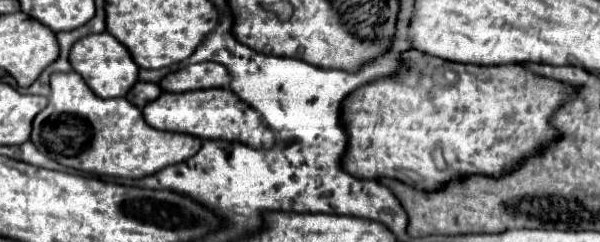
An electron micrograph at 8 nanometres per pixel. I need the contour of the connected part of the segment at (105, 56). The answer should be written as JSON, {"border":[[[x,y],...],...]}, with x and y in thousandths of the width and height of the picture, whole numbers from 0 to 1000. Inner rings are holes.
{"border":[[[180,132],[150,140],[150,149],[123,174],[123,190],[117,207],[117,264],[120,264],[120,289],[133,298],[133,314],[147,347],[147,364],[167,405],[210,397],[210,380],[230,331],[230,273],[223,264],[217,215]]]}

